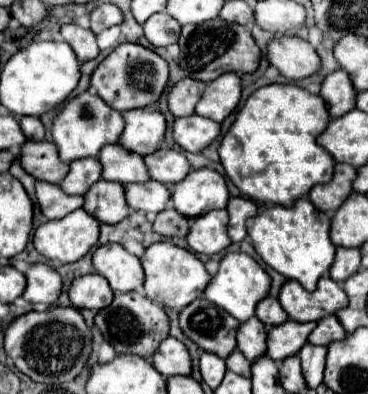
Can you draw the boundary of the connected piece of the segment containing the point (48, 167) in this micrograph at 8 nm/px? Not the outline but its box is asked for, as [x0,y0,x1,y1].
[19,141,67,183]

